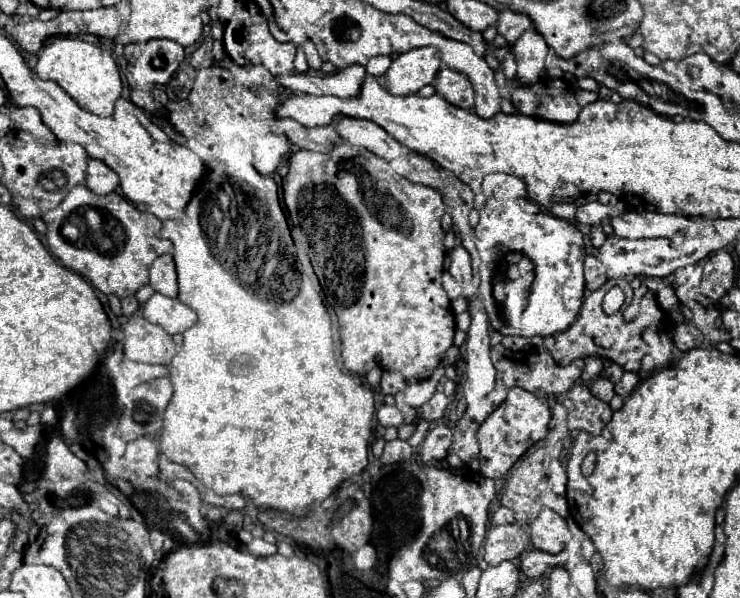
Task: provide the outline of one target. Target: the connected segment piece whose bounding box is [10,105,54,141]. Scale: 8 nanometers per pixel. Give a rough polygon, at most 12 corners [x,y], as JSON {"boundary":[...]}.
{"boundary":[[14,107],[10,117],[34,139],[54,141],[34,107]]}

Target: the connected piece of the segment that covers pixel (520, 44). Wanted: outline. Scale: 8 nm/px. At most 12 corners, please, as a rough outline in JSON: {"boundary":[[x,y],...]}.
{"boundary":[[526,31],[512,47],[520,85],[540,79],[550,53],[536,31]]}

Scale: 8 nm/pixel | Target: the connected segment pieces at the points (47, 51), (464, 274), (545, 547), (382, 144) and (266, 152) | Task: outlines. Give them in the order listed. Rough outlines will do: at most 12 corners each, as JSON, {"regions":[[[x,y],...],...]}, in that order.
{"regions":[[[80,37],[44,45],[34,69],[102,117],[124,87],[111,53]],[[458,245],[450,253],[450,275],[472,279],[470,253]],[[542,509],[530,525],[530,541],[560,553],[572,539],[566,521]],[[342,117],[340,137],[392,161],[404,151],[402,143],[380,125]],[[266,133],[254,149],[254,167],[272,173],[290,151],[284,135]]]}

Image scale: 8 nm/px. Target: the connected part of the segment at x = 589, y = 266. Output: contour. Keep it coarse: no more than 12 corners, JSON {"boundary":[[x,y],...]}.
{"boundary":[[586,255],[586,289],[600,289],[606,281],[604,267]]}

